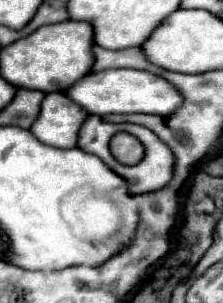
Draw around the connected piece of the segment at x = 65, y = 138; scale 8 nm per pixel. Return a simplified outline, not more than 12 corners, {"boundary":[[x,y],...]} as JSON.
{"boundary":[[62,92],[46,94],[30,132],[74,148],[88,112]]}

